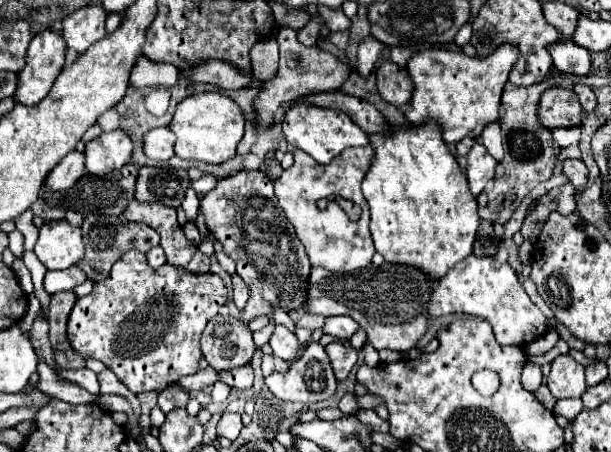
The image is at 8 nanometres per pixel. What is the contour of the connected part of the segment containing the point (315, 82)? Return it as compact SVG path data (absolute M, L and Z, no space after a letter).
M283 26L277 34L279 42L279 68L271 80L267 80L259 92L259 96L253 102L253 108L257 112L257 126L267 128L275 122L275 112L279 110L281 104L293 104L299 102L301 98L309 94L319 94L319 92L335 92L341 88L341 84L347 80L351 66L343 64L337 60L333 54L313 46L307 48L295 38L295 30L289 26Z

